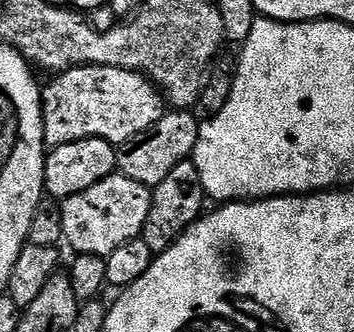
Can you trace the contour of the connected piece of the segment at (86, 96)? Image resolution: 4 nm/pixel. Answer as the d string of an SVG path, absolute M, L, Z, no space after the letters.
M78 65L57 72L56 77L42 89L42 119L44 120L44 144L48 147L74 143L91 137L101 137L111 145L122 146L139 133L145 133L151 125L158 123L166 112L166 102L158 92L157 86L142 73L129 69L119 69L109 65Z

